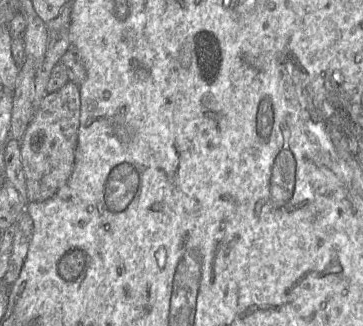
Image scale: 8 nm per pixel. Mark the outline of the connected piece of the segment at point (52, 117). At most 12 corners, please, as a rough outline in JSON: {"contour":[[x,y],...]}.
{"contour":[[79,86],[42,99],[20,141],[29,202],[71,176]]}

